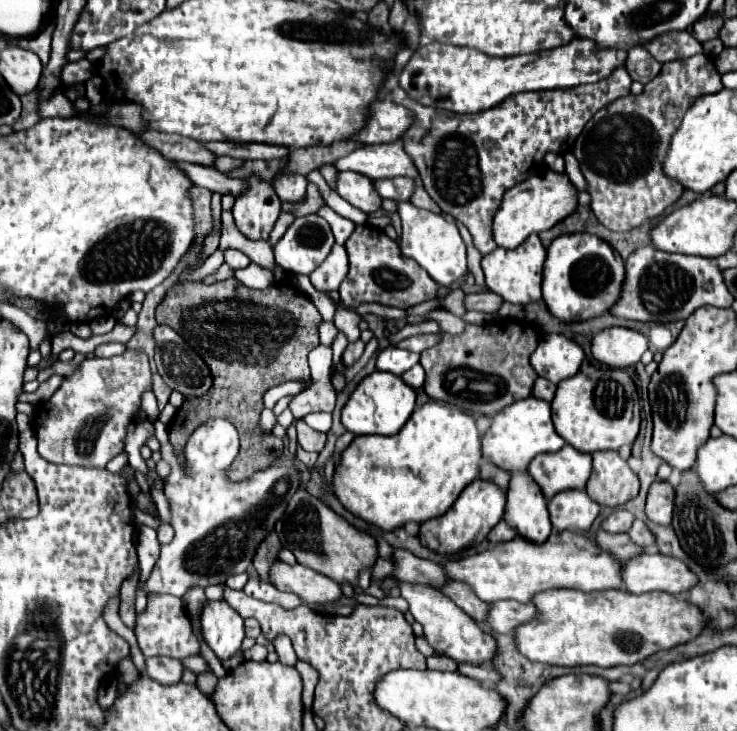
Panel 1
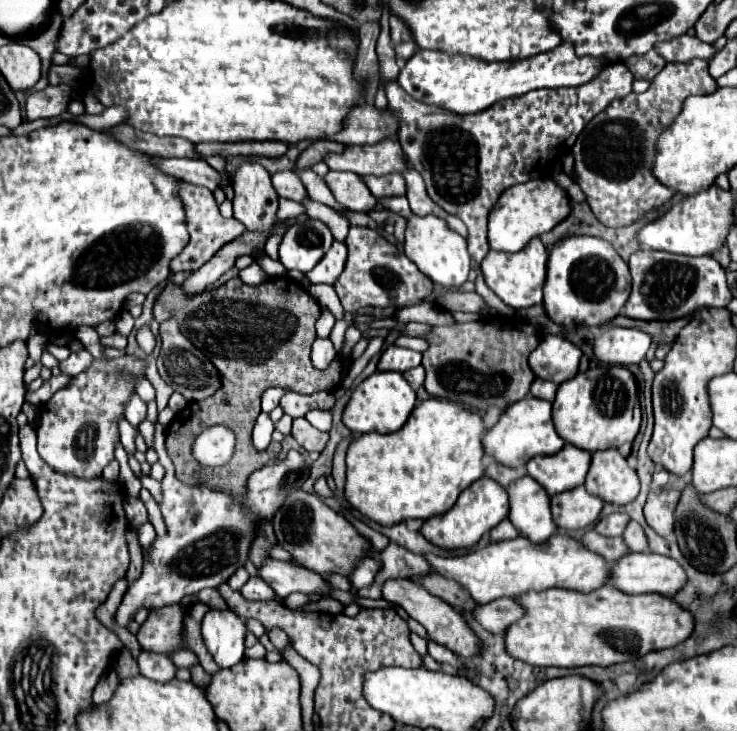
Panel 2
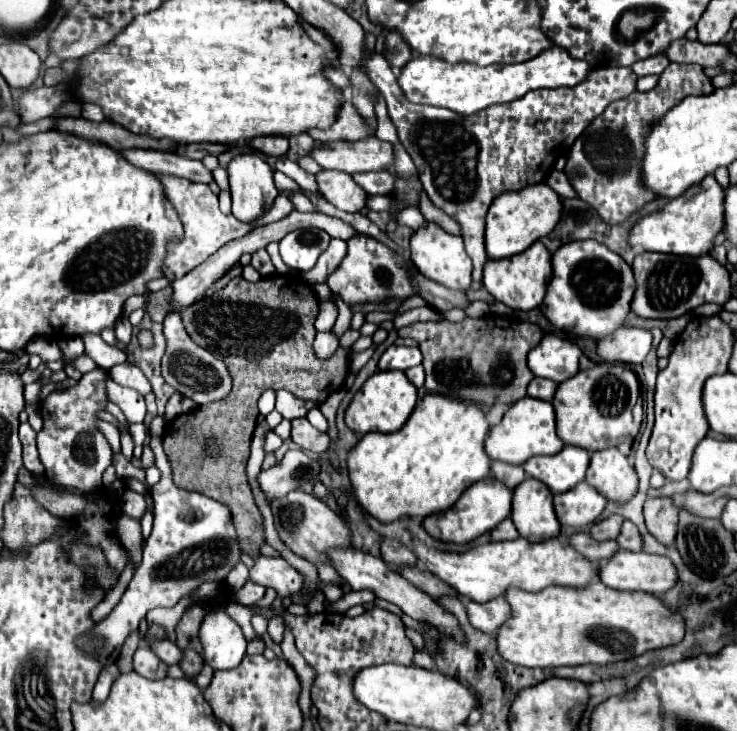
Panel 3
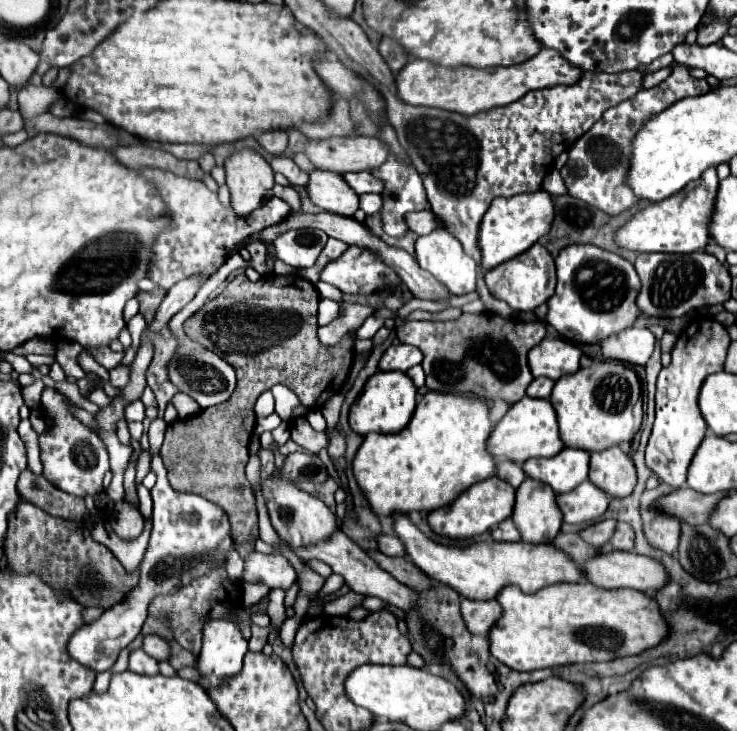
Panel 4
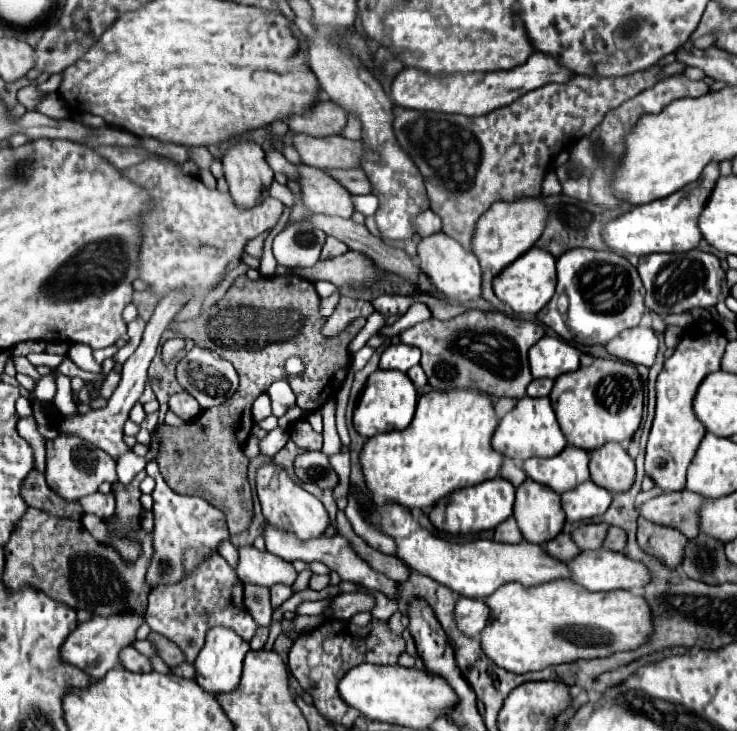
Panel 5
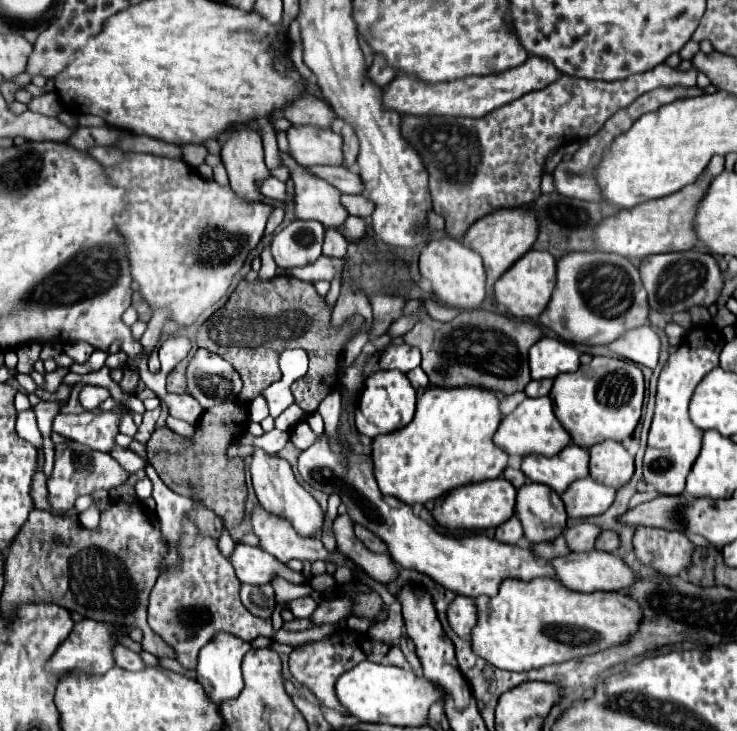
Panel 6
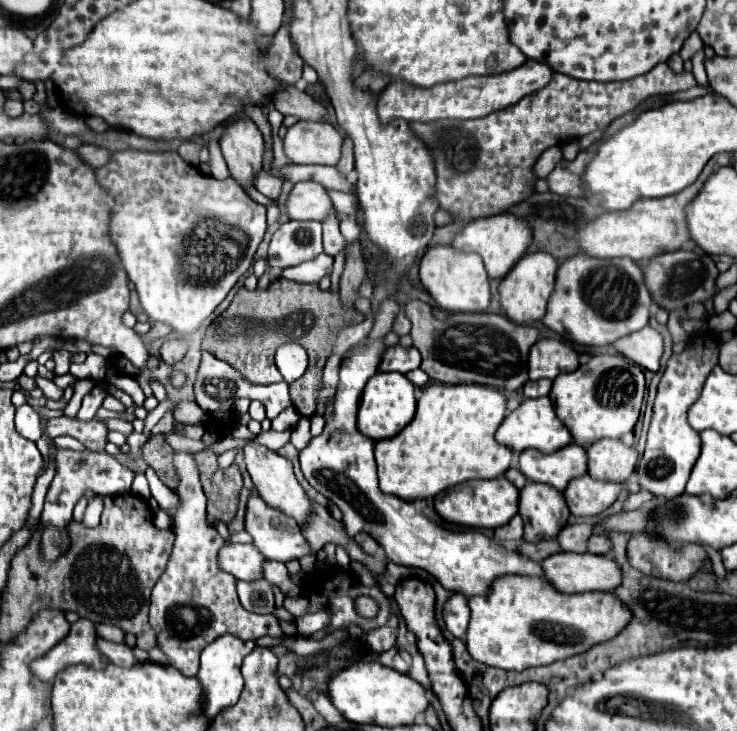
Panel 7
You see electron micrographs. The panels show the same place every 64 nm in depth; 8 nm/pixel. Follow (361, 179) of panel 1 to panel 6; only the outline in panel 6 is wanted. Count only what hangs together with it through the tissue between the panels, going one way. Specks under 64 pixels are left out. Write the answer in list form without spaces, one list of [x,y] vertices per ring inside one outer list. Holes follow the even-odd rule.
[[[280,152],[283,166],[292,172],[292,180],[296,186],[294,196],[294,212],[300,220],[318,220],[324,226],[340,226],[350,216],[344,210],[338,188],[332,188],[326,180],[312,176],[306,172],[290,155]]]

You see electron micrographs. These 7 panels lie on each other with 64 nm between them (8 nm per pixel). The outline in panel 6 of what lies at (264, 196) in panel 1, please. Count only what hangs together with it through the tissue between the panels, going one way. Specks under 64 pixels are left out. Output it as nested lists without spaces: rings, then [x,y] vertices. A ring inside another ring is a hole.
[[[242,126],[230,134],[222,146],[222,164],[234,194],[250,202],[260,198],[260,184],[270,178],[270,170],[264,164],[262,138],[254,130]]]

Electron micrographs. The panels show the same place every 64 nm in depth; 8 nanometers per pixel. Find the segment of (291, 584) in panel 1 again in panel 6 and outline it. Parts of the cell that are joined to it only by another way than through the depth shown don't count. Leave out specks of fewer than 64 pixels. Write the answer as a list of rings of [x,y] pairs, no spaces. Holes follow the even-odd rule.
[[[236,544],[236,550],[230,558],[236,576],[240,582],[246,584],[270,584],[272,578],[280,576],[292,584],[302,584],[304,576],[300,572],[290,570],[284,562],[276,560],[274,556],[268,556],[262,548],[248,546],[248,544]]]

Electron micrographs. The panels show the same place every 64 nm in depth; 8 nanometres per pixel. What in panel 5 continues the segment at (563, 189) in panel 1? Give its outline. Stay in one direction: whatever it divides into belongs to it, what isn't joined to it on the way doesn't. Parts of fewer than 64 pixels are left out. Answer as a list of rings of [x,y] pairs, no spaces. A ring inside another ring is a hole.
[[[524,198],[516,202],[494,202],[476,222],[472,234],[472,252],[478,256],[482,270],[481,296],[508,317],[514,317],[515,313],[495,296],[492,280],[496,272],[500,272],[506,264],[514,262],[518,256],[522,256],[526,250],[530,250],[536,244],[536,240],[544,232],[544,226],[546,226],[546,210],[542,200],[538,198]]]

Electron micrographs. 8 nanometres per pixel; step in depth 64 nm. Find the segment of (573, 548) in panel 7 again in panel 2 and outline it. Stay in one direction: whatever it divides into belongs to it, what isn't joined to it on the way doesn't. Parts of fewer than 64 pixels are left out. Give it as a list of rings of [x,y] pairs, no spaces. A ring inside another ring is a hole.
[[[616,512],[616,514],[610,514],[608,518],[602,518],[594,530],[600,532],[602,536],[622,536],[624,528],[628,526],[630,522],[630,516],[624,514],[624,512]]]

